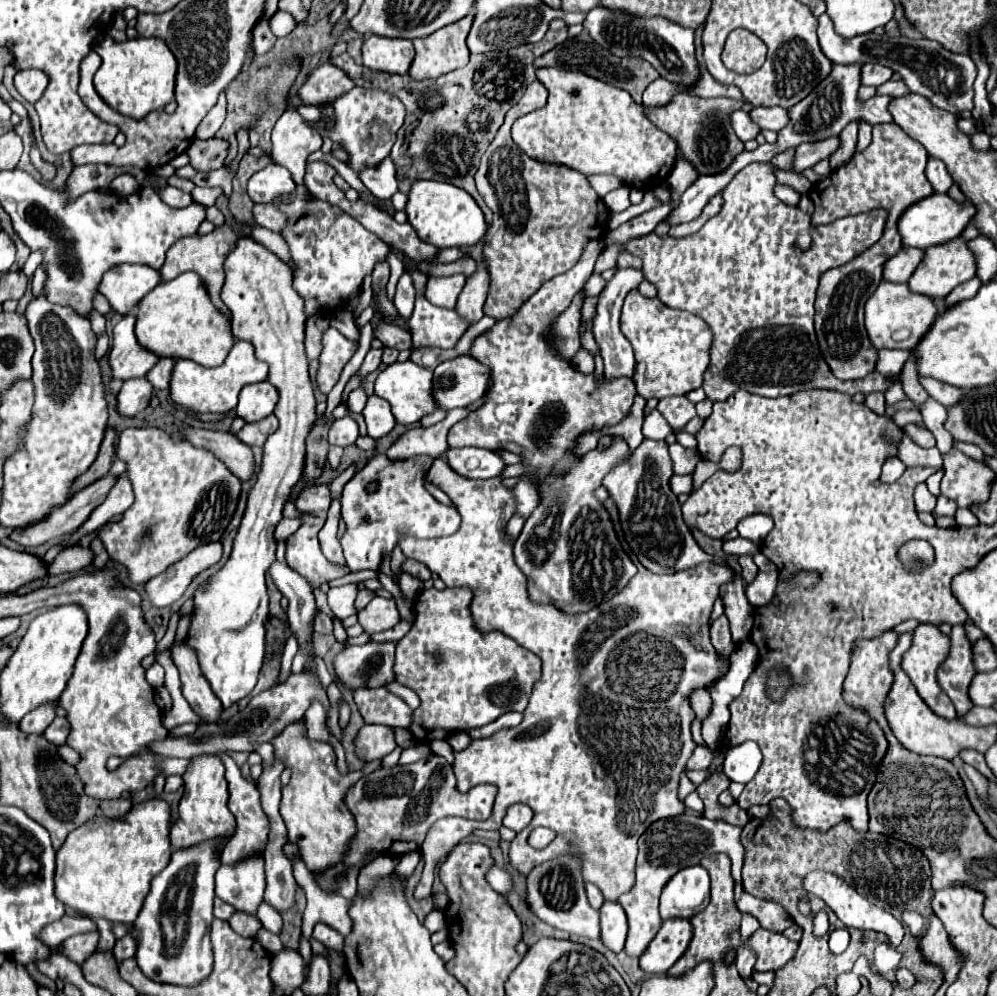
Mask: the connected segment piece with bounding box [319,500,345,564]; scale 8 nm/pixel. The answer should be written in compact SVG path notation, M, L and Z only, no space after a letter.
M333 500L331 510L327 514L327 522L319 532L319 542L321 542L321 550L323 554L335 562L335 564L345 564L343 554L341 554L341 544L337 540L337 530L339 530L339 516L341 516L341 506L339 500Z

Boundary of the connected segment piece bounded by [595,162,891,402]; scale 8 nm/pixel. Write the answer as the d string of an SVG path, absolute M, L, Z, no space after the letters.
M749 164L735 174L729 186L723 190L723 208L713 216L697 234L687 238L659 238L655 232L643 238L635 238L623 246L611 244L597 258L595 272L615 268L619 250L629 250L635 256L643 258L643 272L649 282L659 290L659 300L671 308L687 310L703 318L709 328L713 328L713 348L711 348L711 366L705 372L703 390L711 402L727 400L737 390L747 390L751 394L779 398L791 396L809 388L827 388L845 394L869 394L885 392L891 386L891 380L879 372L871 372L863 380L839 380L831 374L827 362L823 360L813 330L813 302L823 272L839 268L871 248L881 236L887 222L887 210L871 210L867 214L845 216L825 226L813 226L811 216L799 210L797 206L787 206L779 202L773 194L775 176L773 164Z

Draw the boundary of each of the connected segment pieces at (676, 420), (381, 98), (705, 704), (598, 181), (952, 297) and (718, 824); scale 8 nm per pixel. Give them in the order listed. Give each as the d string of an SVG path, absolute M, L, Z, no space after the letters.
M669 396L659 400L657 410L663 414L663 418L667 420L667 424L675 430L683 428L691 418L697 416L695 404L691 400L687 400L685 396Z
M355 86L339 100L335 100L333 108L337 116L337 126L327 134L333 138L333 142L339 142L349 152L349 166L355 172L363 170L365 166L375 166L385 156L389 156L391 146L397 138L397 130L403 126L405 120L405 106L399 98L379 88L371 90Z
M699 688L699 690L693 690L691 692L691 708L693 712L697 714L699 720L703 720L711 708L711 696L705 688Z
M589 176L589 182L591 182L591 186L595 188L595 192L599 192L599 196L605 196L605 194L609 194L611 190L615 190L615 188L621 188L621 186L625 186L625 182L621 180L621 178L615 178L615 176Z
M975 276L975 278L971 278L971 280L967 280L965 284L957 286L957 288L955 288L947 298L945 298L943 306L947 308L947 306L953 306L953 304L957 304L957 302L963 302L963 300L973 298L973 296L977 294L979 288L981 288L981 282L979 282L979 278Z
M685 814L675 818L665 818L653 822L643 836L639 838L639 856L637 856L637 884L635 888L619 898L619 904L625 908L629 918L629 934L625 942L625 952L631 958L639 958L649 942L655 938L661 926L659 916L659 894L673 874L679 870L699 864L705 856L725 852L733 862L733 878L737 888L741 886L741 868L745 860L745 848L741 844L741 826L731 826L721 820L707 818L685 818Z

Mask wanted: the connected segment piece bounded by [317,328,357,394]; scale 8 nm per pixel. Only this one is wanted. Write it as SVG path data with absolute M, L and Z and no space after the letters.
M329 328L323 334L323 352L321 352L321 368L317 374L317 384L321 388L321 392L329 394L331 388L335 386L335 382L339 380L339 374L343 370L343 366L349 362L349 358L355 352L355 344L351 340L347 340L339 330Z

